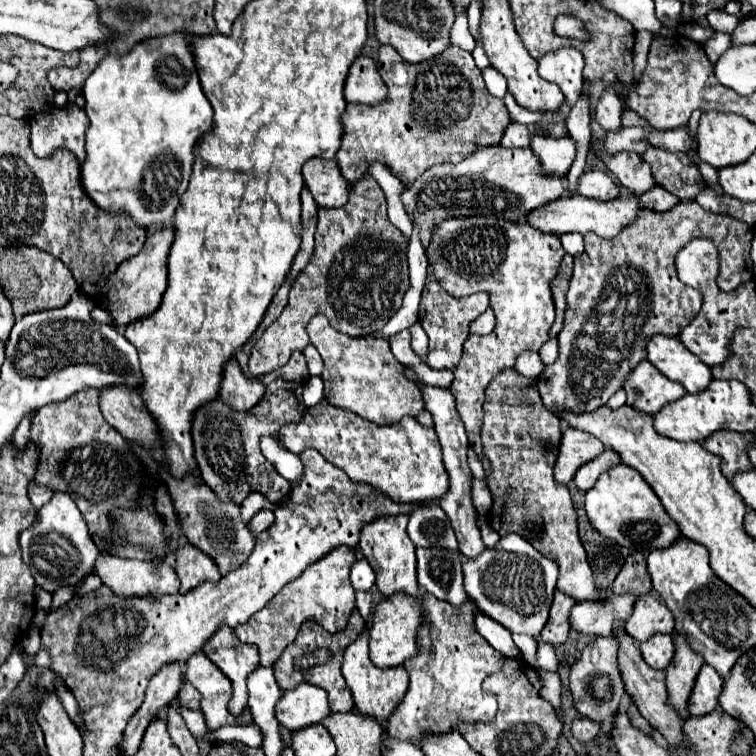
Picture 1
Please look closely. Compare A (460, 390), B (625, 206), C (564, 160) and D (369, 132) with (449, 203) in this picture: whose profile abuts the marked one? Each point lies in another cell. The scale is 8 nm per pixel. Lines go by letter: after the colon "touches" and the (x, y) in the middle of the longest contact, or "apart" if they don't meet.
A: touches (469, 216)
B: touches (543, 205)
C: touches (541, 164)
D: touches (458, 161)

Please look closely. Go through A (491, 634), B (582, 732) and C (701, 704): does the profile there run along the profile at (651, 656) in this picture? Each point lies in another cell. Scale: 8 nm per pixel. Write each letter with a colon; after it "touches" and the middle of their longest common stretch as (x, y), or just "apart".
A: apart
B: apart
C: apart

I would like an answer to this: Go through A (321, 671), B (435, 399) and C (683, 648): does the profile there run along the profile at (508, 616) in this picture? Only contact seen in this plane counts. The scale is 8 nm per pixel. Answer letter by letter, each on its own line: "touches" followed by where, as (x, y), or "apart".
A: apart
B: touches (472, 557)
C: apart

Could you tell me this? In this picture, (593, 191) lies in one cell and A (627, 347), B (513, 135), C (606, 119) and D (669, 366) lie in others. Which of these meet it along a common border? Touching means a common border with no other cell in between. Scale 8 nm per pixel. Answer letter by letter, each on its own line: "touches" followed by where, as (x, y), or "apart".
A: apart
B: apart
C: apart
D: apart

